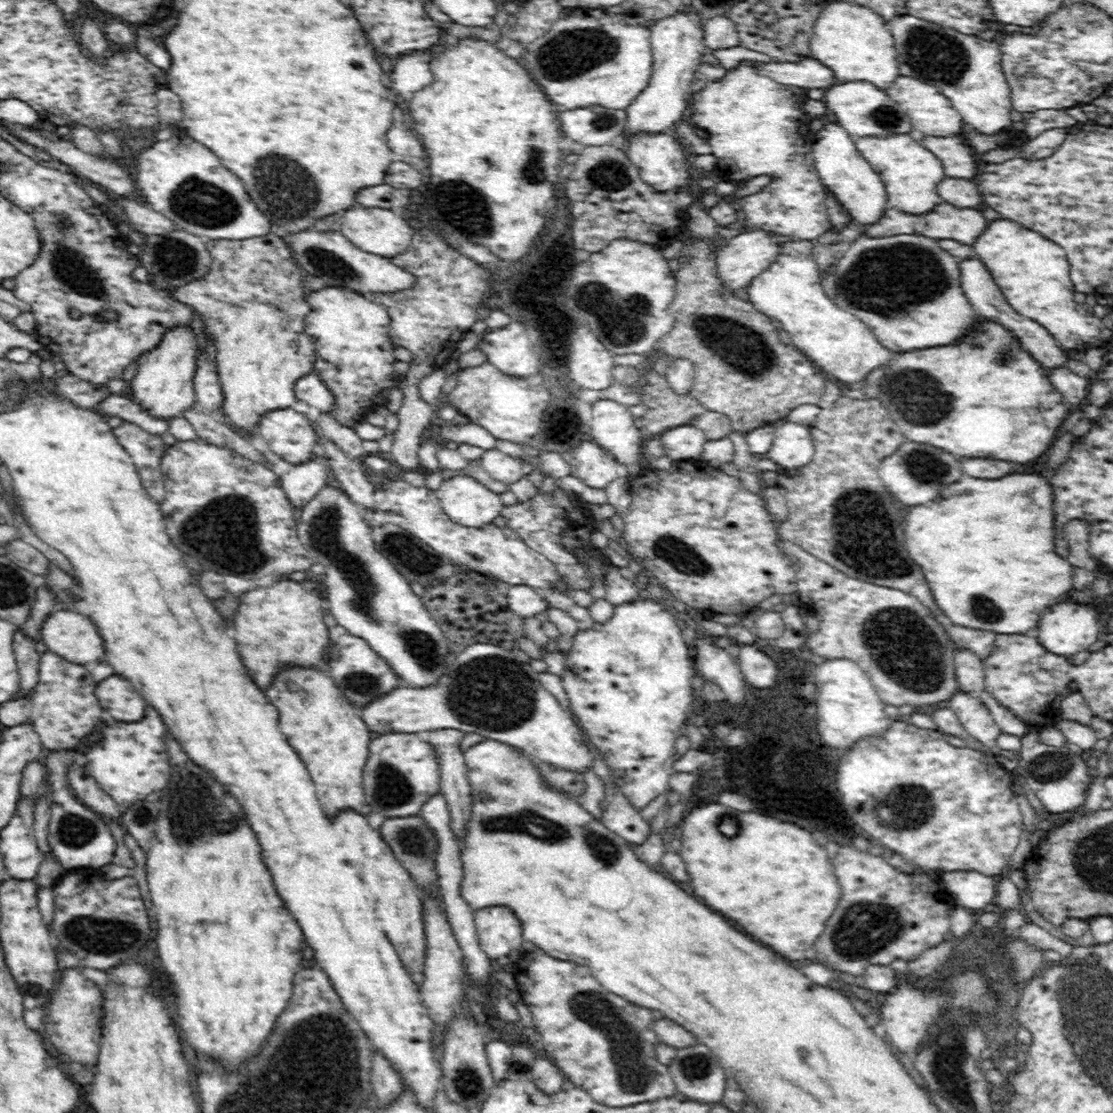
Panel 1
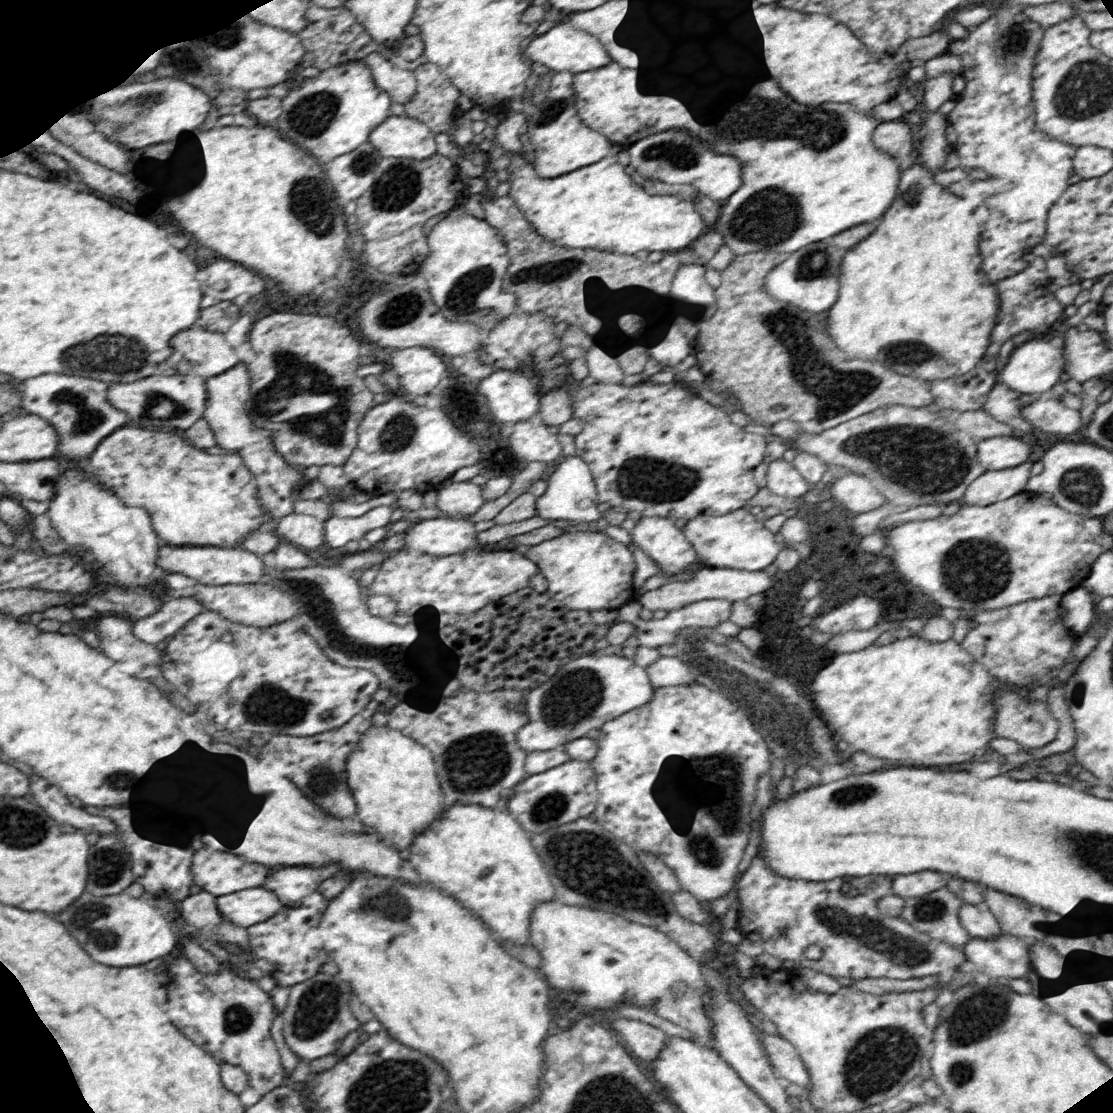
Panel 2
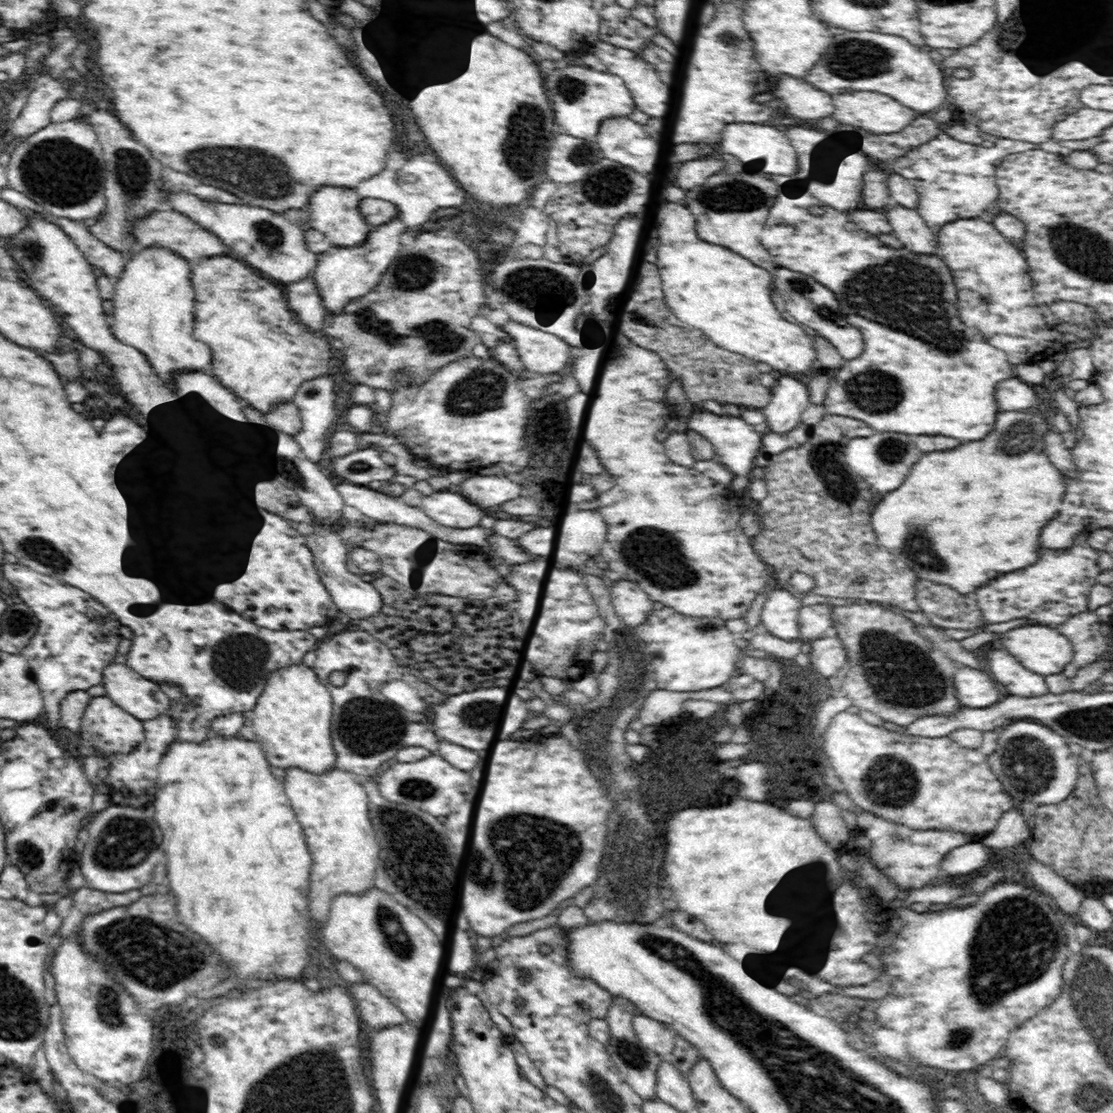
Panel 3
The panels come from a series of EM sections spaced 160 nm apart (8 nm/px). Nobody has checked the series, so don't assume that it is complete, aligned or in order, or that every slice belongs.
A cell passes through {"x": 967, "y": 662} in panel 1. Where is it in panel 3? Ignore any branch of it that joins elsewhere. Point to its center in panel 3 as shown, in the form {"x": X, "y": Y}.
{"x": 945, "y": 607}

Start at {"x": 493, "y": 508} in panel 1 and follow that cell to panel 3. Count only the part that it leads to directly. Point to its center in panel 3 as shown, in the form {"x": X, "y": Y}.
{"x": 447, "y": 507}

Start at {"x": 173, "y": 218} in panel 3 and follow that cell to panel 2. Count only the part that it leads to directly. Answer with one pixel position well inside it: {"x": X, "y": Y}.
{"x": 30, "y": 437}

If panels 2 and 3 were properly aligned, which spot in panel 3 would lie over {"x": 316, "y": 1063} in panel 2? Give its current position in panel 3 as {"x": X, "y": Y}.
{"x": 84, "y": 896}

